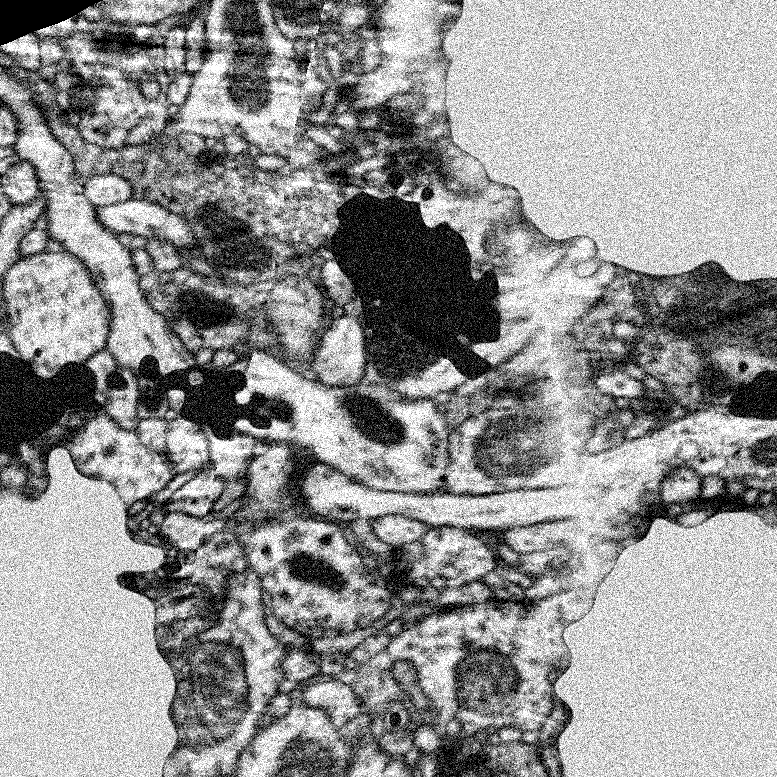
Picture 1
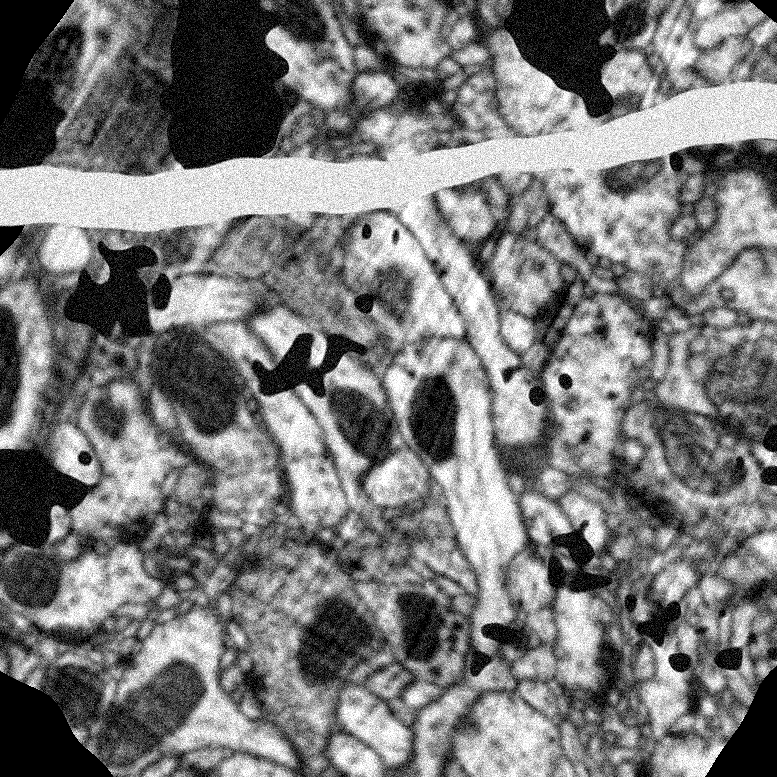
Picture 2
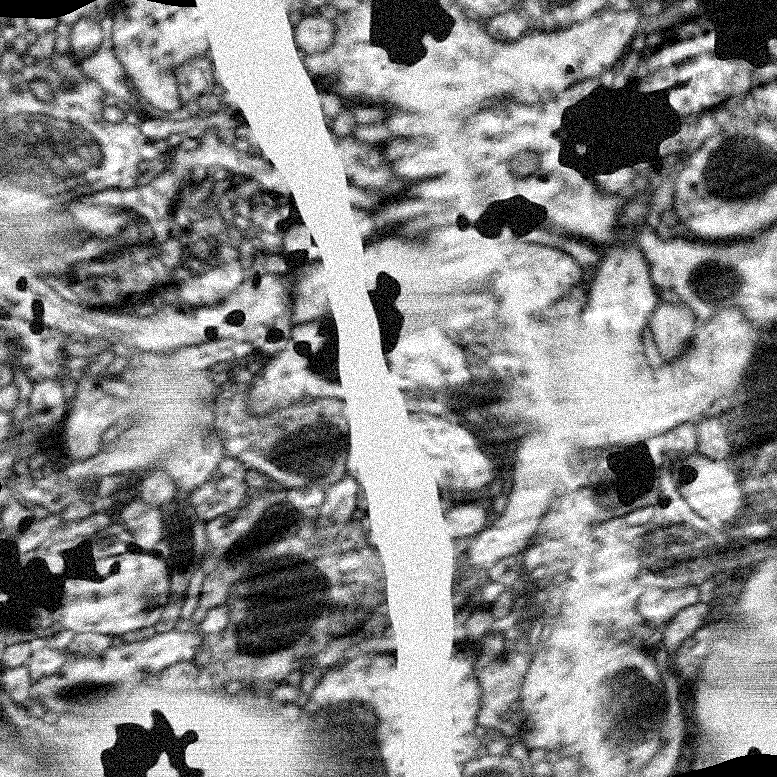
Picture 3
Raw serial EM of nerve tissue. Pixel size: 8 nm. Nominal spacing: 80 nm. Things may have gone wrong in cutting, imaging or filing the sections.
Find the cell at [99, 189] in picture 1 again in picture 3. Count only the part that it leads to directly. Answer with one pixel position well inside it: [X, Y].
[177, 676]

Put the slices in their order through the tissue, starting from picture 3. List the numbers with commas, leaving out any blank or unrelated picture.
3, 2, 1

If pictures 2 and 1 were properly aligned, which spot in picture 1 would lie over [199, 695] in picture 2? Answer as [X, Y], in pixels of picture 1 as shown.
[233, 106]

